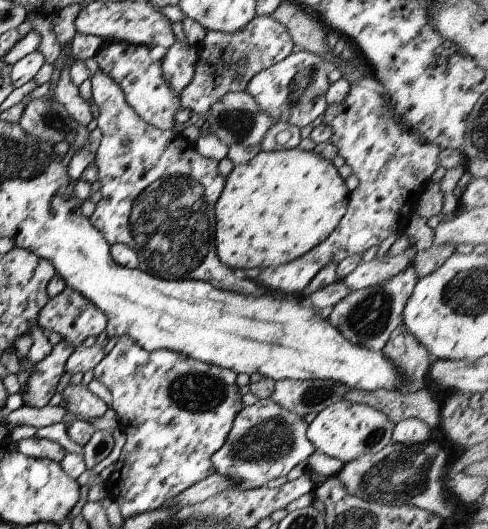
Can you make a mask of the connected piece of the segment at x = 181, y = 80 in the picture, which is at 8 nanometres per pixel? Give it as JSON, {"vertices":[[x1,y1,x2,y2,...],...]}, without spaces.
{"vertices":[[177,40,167,49,165,58,161,60,160,71,174,95,180,95,191,82,197,57,198,50,195,46,189,48]]}

